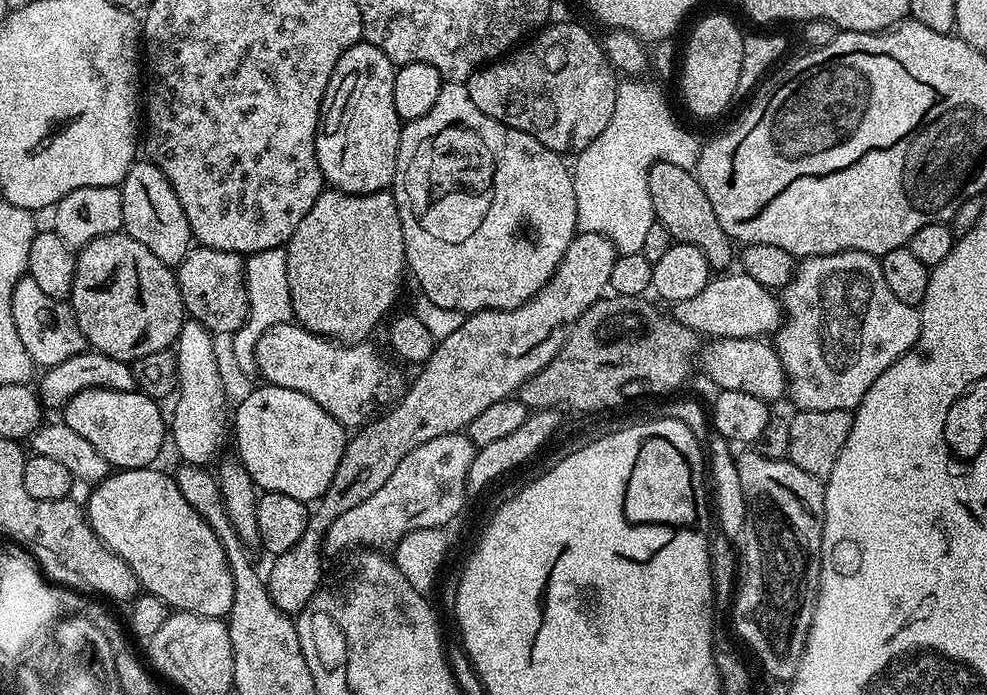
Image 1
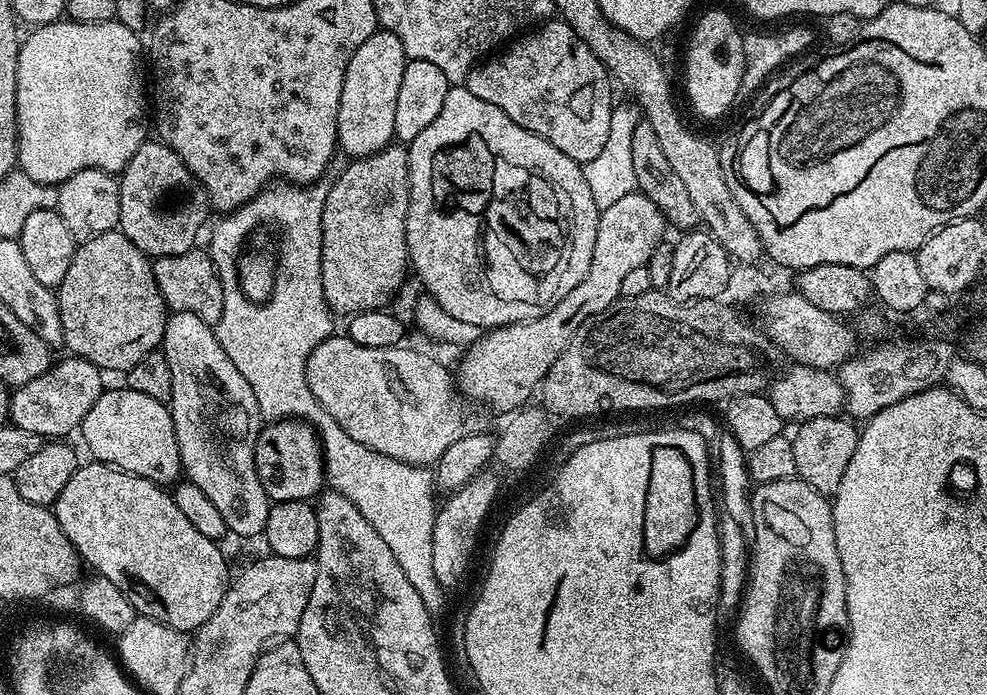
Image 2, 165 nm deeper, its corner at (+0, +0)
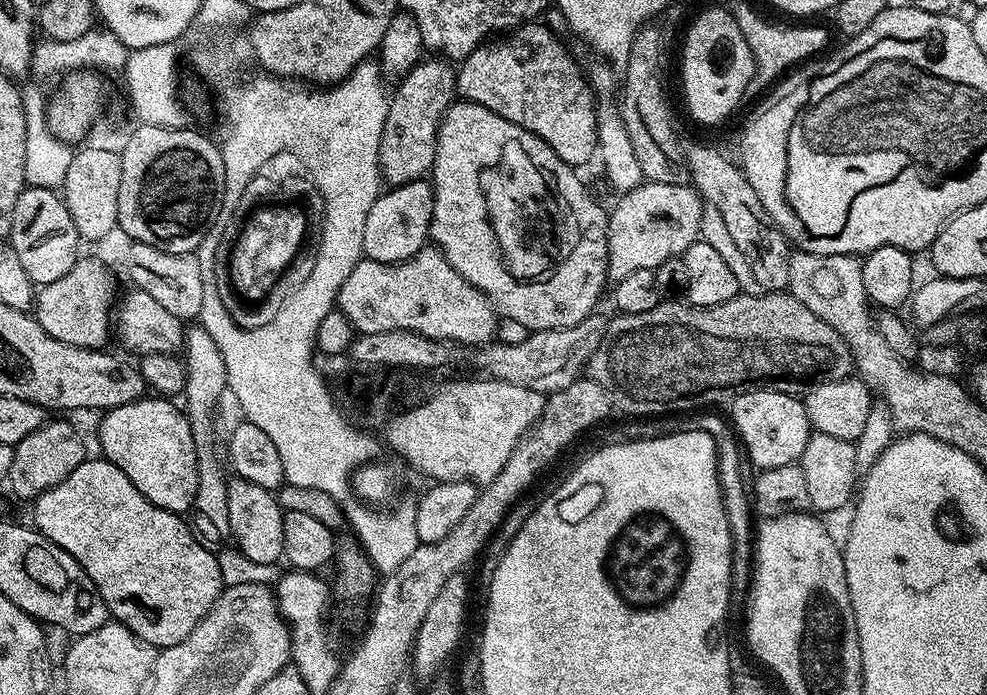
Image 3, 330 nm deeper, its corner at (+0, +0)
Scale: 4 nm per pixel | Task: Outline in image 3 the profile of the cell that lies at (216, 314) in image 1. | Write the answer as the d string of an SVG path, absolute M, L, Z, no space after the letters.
M135 242L127 246L128 264L136 279L135 287L150 294L154 302L159 302L165 310L170 310L170 314L174 314L181 322L195 321L202 310L202 270L196 255L170 254L166 250L158 250L158 246Z

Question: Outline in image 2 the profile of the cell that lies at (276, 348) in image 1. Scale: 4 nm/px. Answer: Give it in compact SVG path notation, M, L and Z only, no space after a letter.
M339 334L330 335L322 342L318 342L318 346L314 346L314 350L306 362L306 382L310 386L310 394L322 406L322 410L326 410L326 414L330 414L330 418L334 418L334 422L338 422L338 426L342 426L342 430L346 430L346 434L350 434L350 438L354 438L354 442L362 442L362 446L366 446L371 452L389 456L403 464L432 466L442 458L442 454L446 454L446 450L452 443L458 442L458 438L462 438L470 431L468 412L464 409L465 401L457 389L450 368L447 368L444 364L439 364L428 352L419 352L416 348L404 347L393 346L386 349L375 349L371 346L360 346L358 342L352 341L347 334L341 334L341 336Z

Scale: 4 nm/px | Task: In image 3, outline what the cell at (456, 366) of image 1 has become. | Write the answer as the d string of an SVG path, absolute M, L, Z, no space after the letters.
M642 182L634 190L623 193L608 212L608 279L615 282L634 274L634 270L655 269L662 262L683 257L684 251L696 243L704 213L704 201L688 184L654 184Z

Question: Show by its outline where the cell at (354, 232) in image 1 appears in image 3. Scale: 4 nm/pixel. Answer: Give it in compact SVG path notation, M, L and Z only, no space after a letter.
M424 58L404 77L388 101L385 128L381 134L380 175L383 183L395 186L427 177L436 153L436 132L444 112L456 96L455 69L443 59Z

